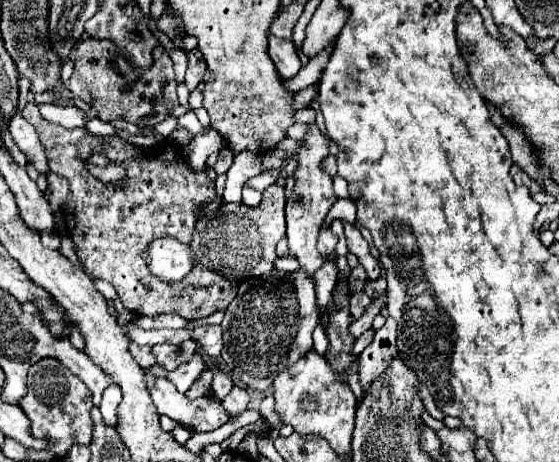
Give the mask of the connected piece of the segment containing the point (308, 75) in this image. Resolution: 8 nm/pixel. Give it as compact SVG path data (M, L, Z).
M326 47L326 51L322 51L322 53L318 53L316 59L310 59L308 65L298 71L296 77L292 77L290 81L284 81L286 89L288 91L300 91L300 89L304 89L308 85L314 85L318 81L320 73L322 73L322 69L326 67L328 55L330 55L330 47Z

